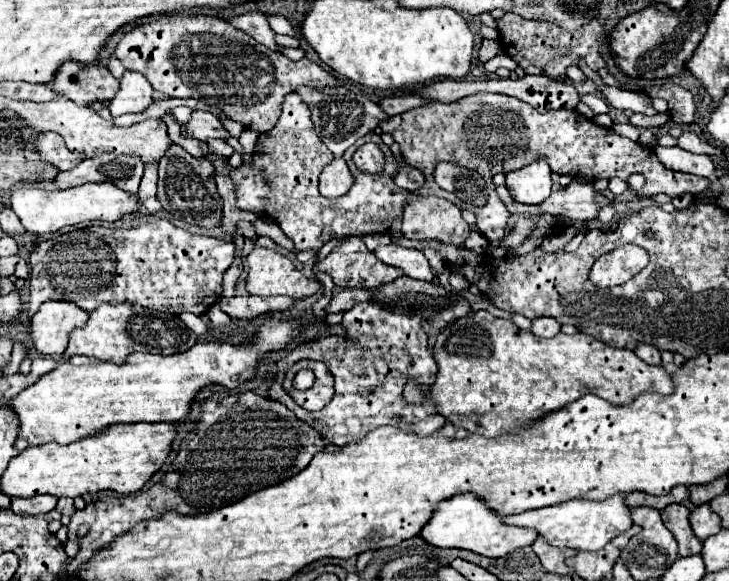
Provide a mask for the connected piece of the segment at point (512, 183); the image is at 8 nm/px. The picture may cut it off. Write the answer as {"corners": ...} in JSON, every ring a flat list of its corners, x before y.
{"corners":[[537,157,537,161,525,165,523,169,511,171,505,175,505,185,511,197,519,203,541,203,551,193,551,169,545,157]]}

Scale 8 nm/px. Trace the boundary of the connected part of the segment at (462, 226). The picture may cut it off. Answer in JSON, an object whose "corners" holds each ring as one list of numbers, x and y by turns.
{"corners":[[409,193,403,209,401,231,407,239,437,239,459,245,469,235,469,225,455,203,439,197,421,197]]}

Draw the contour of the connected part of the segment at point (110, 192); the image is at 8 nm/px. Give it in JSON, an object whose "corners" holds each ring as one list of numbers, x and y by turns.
{"corners":[[111,183,79,185,73,189,61,189,61,191,59,189,47,191,47,189,39,189,33,185,19,185,17,189,11,191,9,205,15,211,15,215,19,217,21,225,25,227,27,233,47,235,47,233,59,231,61,227,87,223,87,221,109,221,109,223,113,223,113,221,121,219,125,213,137,211,139,199,137,199,137,195,125,193]]}

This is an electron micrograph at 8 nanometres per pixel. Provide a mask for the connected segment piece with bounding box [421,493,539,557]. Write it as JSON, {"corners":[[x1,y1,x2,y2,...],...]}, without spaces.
{"corners":[[461,493,437,505,433,517,421,529,421,537,435,547,459,547,485,557,503,557,515,549,531,545,539,537,539,533,533,533,533,529,505,525,503,517,489,509,485,499,477,497,475,493]]}

